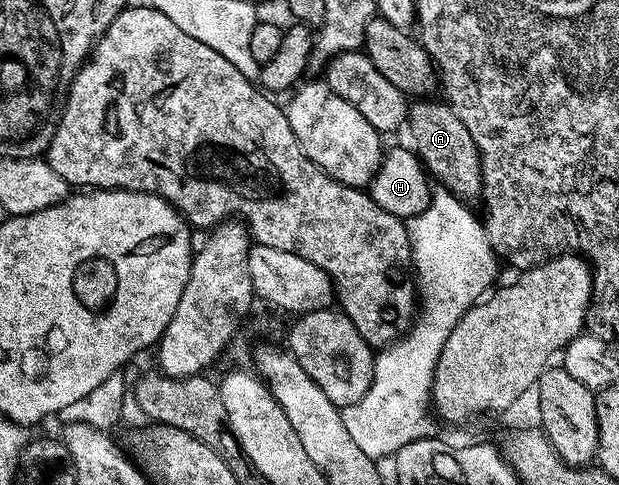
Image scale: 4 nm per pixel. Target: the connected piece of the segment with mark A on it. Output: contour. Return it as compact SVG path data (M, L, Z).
M417 98L413 100L408 107L408 120L406 122L407 129L410 129L412 143L416 155L420 161L423 162L425 168L429 174L441 185L447 192L452 193L464 204L472 205L483 196L484 180L481 173L481 155L478 151L477 144L474 143L474 137L470 135L470 131L467 130L466 125L462 119L458 118L458 115L452 109L452 106L445 100L437 98Z

